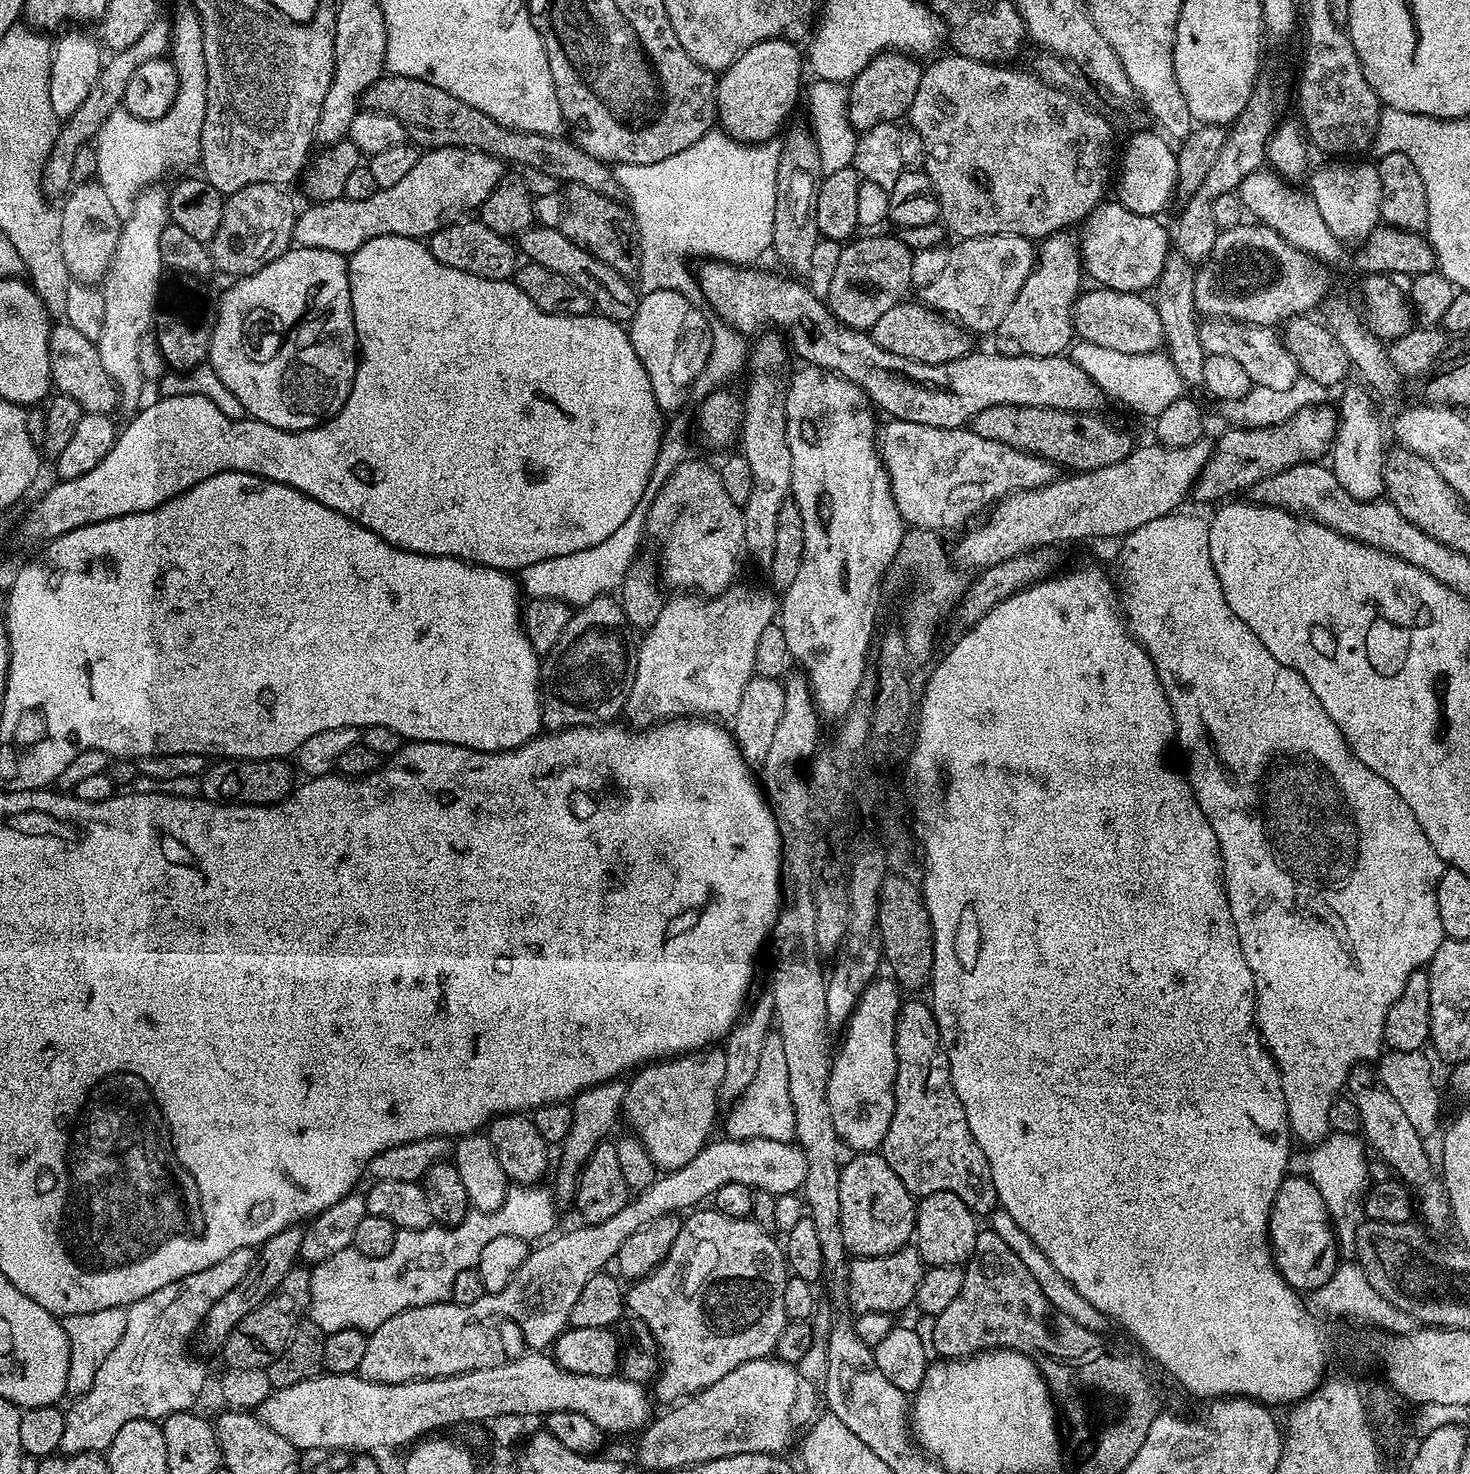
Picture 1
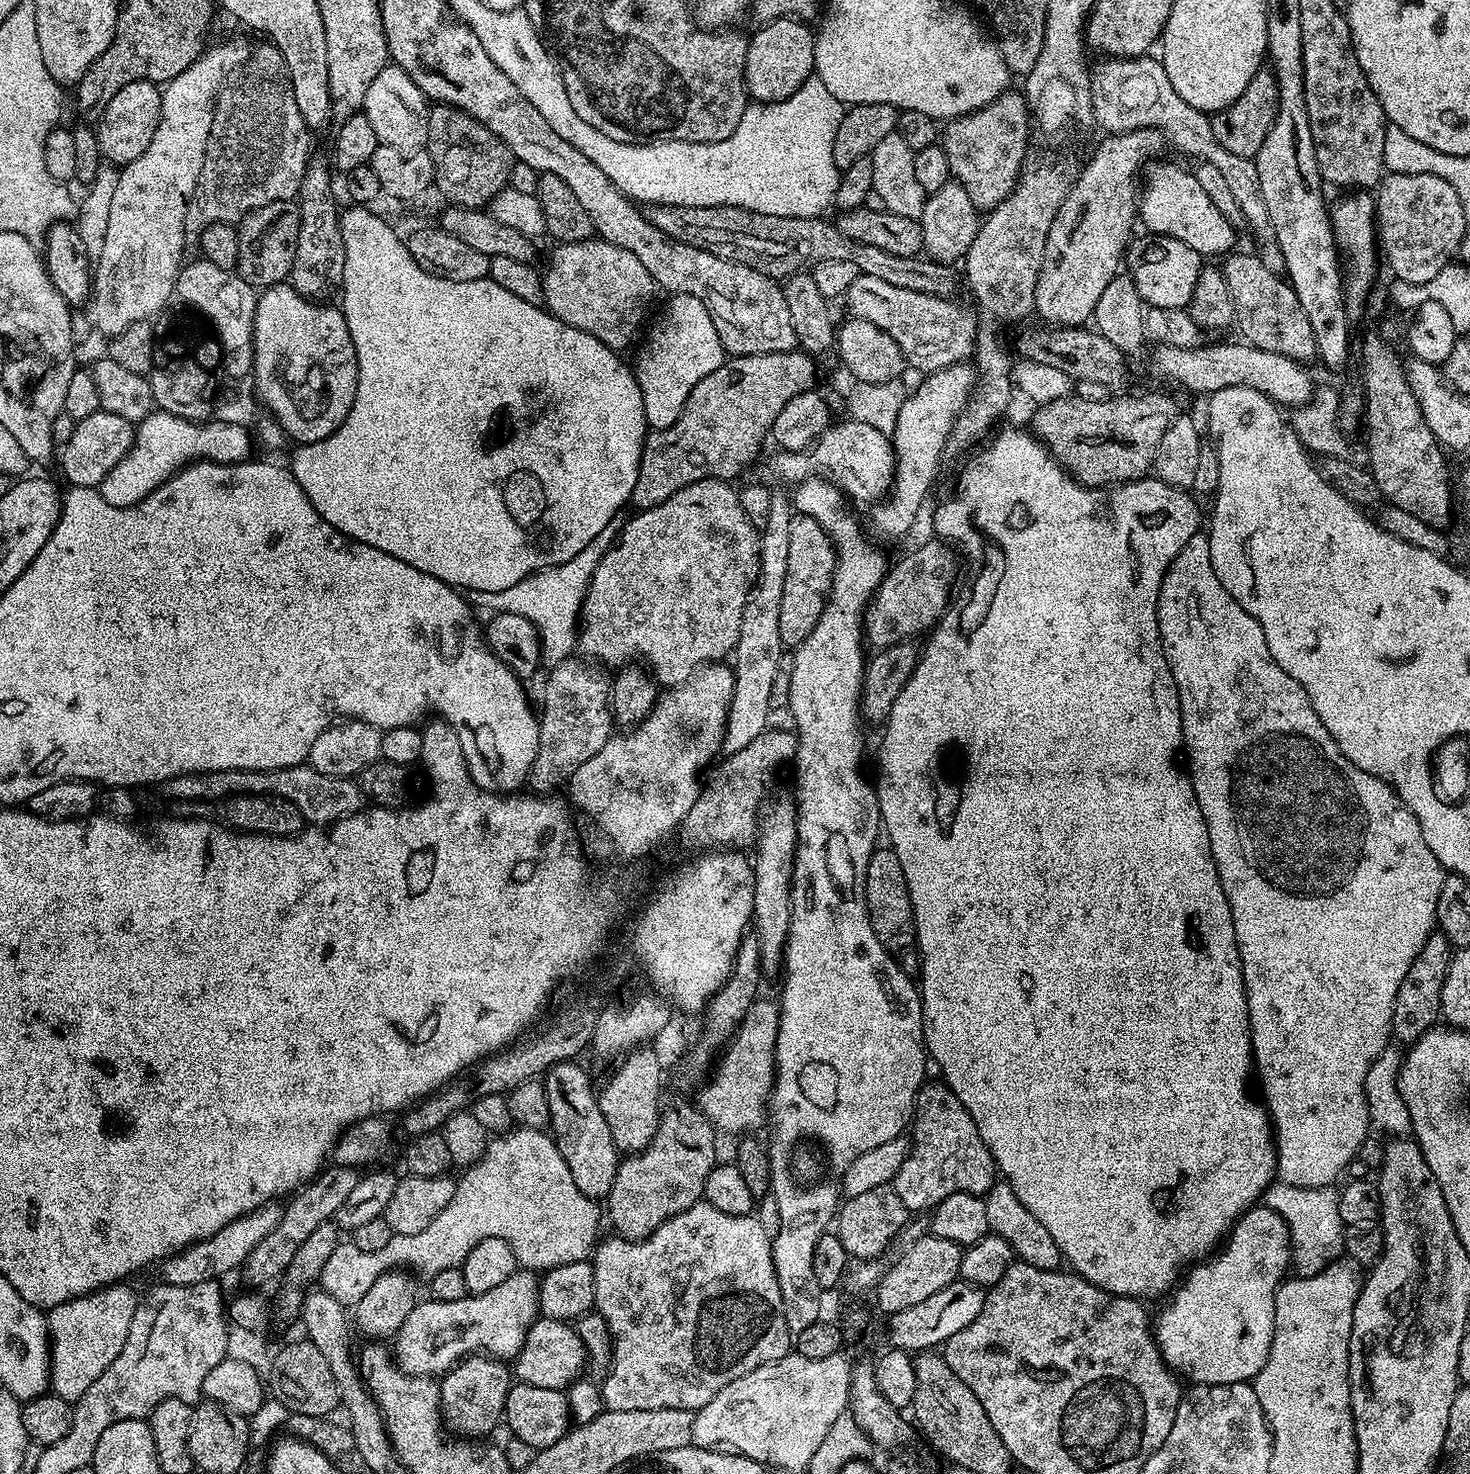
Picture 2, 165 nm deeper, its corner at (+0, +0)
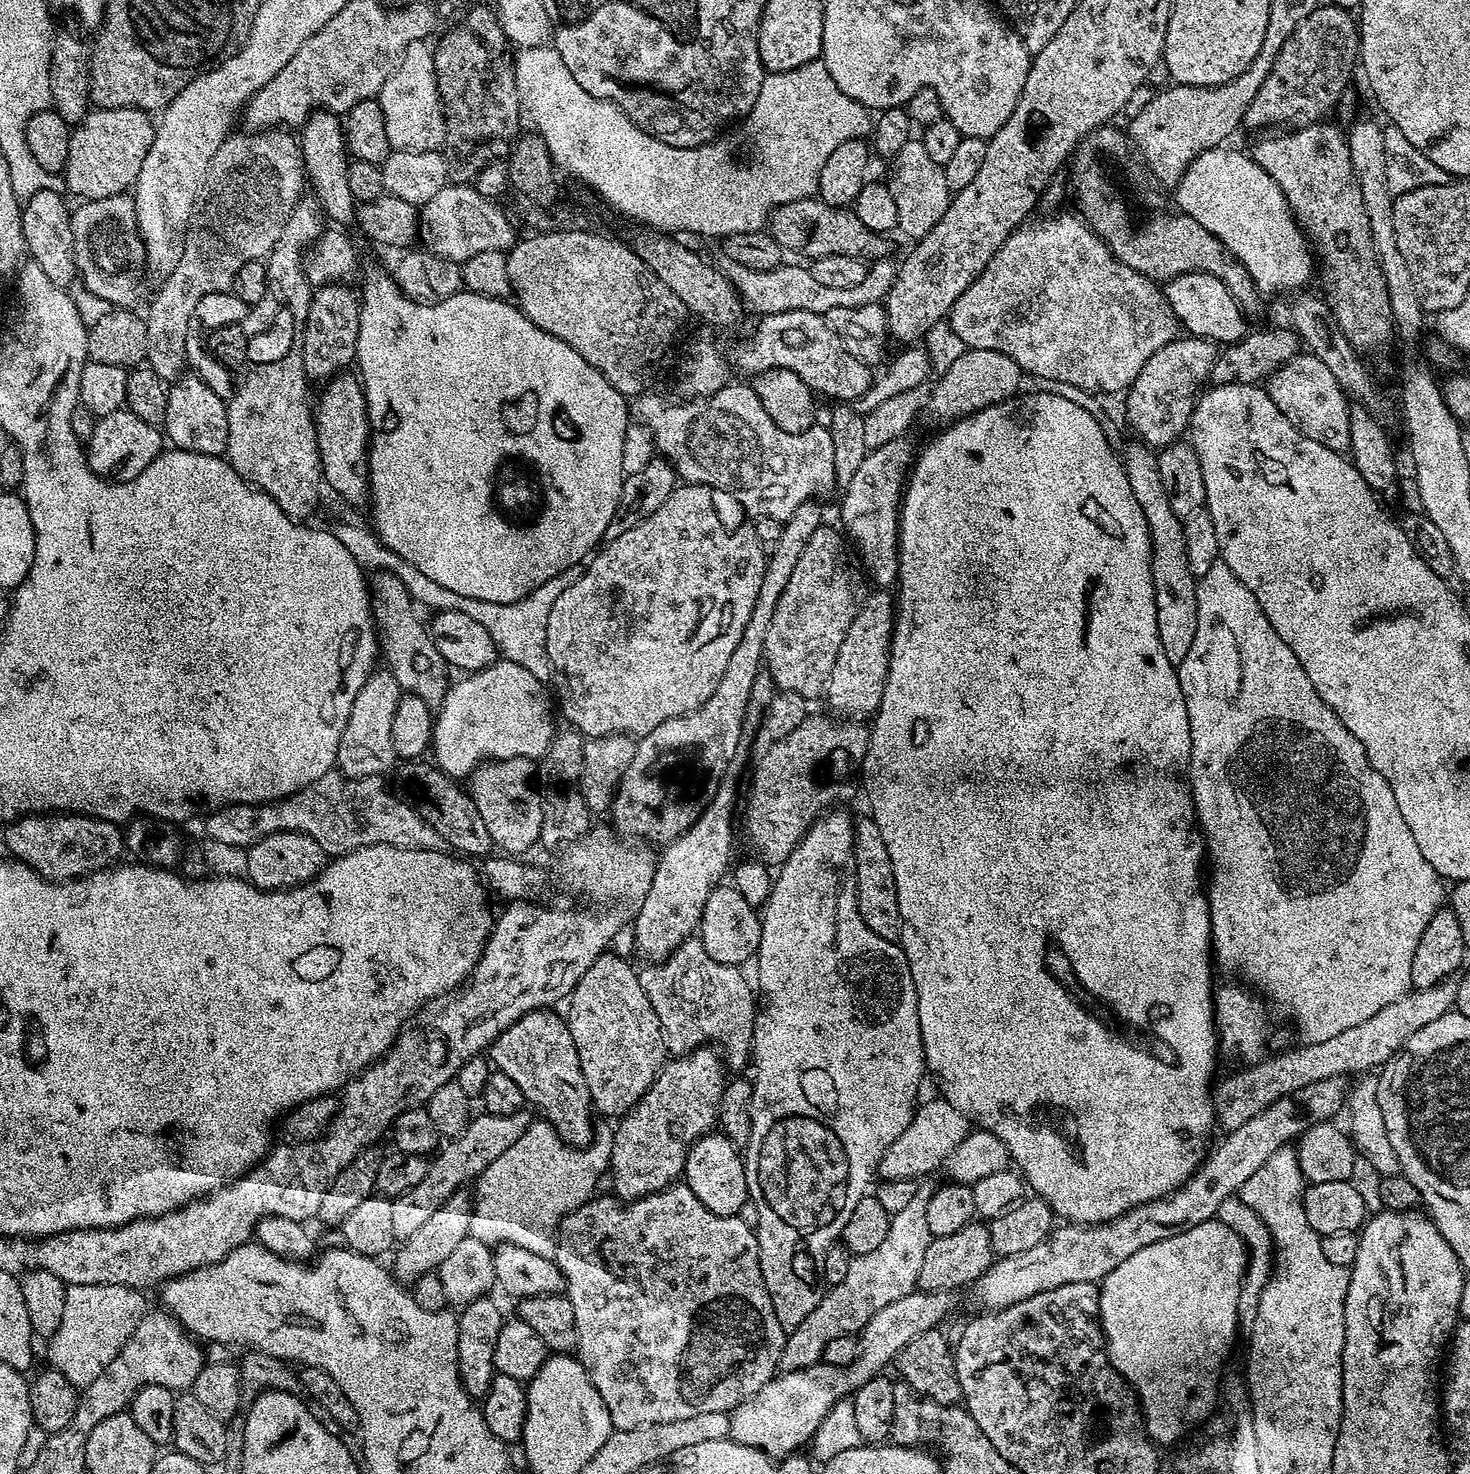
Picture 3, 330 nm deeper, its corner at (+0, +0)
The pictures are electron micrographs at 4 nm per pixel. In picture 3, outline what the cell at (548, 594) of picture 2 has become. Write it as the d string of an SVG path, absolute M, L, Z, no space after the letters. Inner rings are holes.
M340 524L335 525L334 531L338 542L342 542L342 546L346 546L350 554L354 554L354 562L358 562L361 568L394 574L394 578L398 578L398 582L406 586L413 601L417 605L425 604L426 607L432 608L433 613L443 610L461 611L467 617L474 618L479 625L489 631L490 638L496 644L496 651L503 659L522 666L522 670L530 670L530 674L534 674L534 678L539 680L547 681L551 677L552 667L546 654L546 618L550 618L550 610L554 607L558 594L562 594L566 586L570 586L579 578L581 573L579 567L567 568L562 570L562 574L554 574L554 578L542 582L542 586L538 586L530 594L526 594L526 598L518 602L509 604L478 602L478 598L462 598L462 594L454 594L454 590L446 590L446 586L426 578L426 574L422 574L418 566L406 562L406 558L398 558L394 550L386 547L371 527L363 528L360 524Z

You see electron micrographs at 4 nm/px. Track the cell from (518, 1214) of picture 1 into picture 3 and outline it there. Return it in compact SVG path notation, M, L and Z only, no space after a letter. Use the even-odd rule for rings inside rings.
M531 1121L522 1138L518 1138L518 1142L514 1142L514 1146L507 1148L503 1154L498 1154L498 1158L494 1158L494 1162L490 1162L490 1166L486 1166L486 1170L476 1177L470 1234L490 1246L513 1244L522 1250L552 1258L556 1254L556 1234L560 1230L561 1222L571 1212L578 1210L578 1206L597 1195L596 1187L609 1171L614 1128L607 1121L599 1121L595 1125L591 1142L584 1148L576 1148L573 1144L566 1144L551 1123L537 1121Z

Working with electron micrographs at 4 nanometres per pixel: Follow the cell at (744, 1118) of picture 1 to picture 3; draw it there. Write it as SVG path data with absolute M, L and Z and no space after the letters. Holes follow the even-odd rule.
M689 938L682 941L667 960L644 967L648 968L641 967L638 972L642 990L661 1020L665 1046L673 1057L713 1044L718 1046L723 1063L729 1069L749 1063L758 1000L753 985L750 980L748 985L737 965L714 962L699 938Z

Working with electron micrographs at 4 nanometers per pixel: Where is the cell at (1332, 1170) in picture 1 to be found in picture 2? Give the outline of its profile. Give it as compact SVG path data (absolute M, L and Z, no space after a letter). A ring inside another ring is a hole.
M1273 1182L1264 1190L1263 1207L1274 1210L1286 1222L1292 1239L1291 1271L1297 1277L1316 1276L1344 1252L1344 1219L1338 1214L1340 1197L1335 1187L1295 1188L1293 1184Z

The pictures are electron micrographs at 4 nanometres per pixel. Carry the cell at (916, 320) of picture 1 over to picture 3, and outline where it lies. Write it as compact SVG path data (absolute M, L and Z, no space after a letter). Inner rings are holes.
M786 310L773 316L760 316L749 340L732 348L730 364L733 369L745 372L748 378L771 368L790 370L806 382L813 393L821 397L833 396L836 402L851 402L864 395L871 386L874 372L869 365L846 350L838 334L828 325L821 313L810 310Z

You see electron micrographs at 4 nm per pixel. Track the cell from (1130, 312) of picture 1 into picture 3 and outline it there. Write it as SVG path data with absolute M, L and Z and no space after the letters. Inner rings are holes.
M1311 354L1296 355L1281 368L1277 369L1266 380L1268 397L1290 418L1290 422L1306 438L1314 438L1314 442L1322 442L1330 450L1341 454L1348 452L1350 446L1350 400L1344 388L1330 374L1317 356Z

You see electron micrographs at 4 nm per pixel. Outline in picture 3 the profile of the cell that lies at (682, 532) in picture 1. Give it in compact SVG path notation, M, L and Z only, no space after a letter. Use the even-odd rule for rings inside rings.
M684 482L673 488L666 502L658 506L658 510L648 513L647 516L641 516L638 526L630 526L626 534L618 534L618 538L607 541L587 561L588 569L585 567L579 578L570 586L566 586L562 594L558 594L554 607L550 610L550 618L546 618L546 654L552 667L550 684L558 701L559 715L561 712L572 723L569 725L581 736L585 738L617 734L633 738L645 736L650 734L650 730L654 730L654 726L662 726L662 722L670 718L678 718L702 706L702 702L706 702L706 698L714 694L718 682L722 682L726 662L730 662L730 654L734 654L734 649L738 647L742 630L746 630L746 622L750 622L750 614L754 611L758 589L762 587L766 557L762 546L758 546L758 538L754 534L752 524L746 522L741 528L731 532L720 521L720 516L716 513L716 500L712 496L715 496L713 489L706 487L705 484Z

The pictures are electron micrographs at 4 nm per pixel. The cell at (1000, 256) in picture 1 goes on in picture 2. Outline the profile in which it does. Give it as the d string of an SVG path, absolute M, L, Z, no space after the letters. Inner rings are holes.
M861 274L846 288L846 294L848 308L852 311L849 313L857 320L874 322L878 330L886 330L886 334L898 342L909 369L917 368L920 374L937 372L951 364L967 361L973 355L978 316L975 311L960 308L959 299L902 289Z

